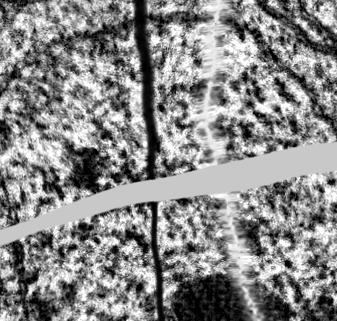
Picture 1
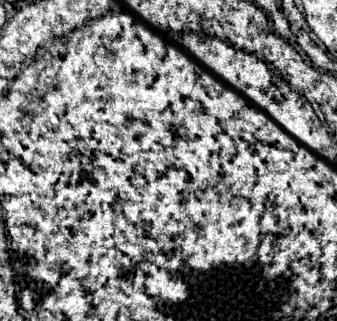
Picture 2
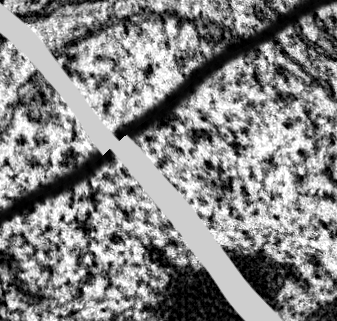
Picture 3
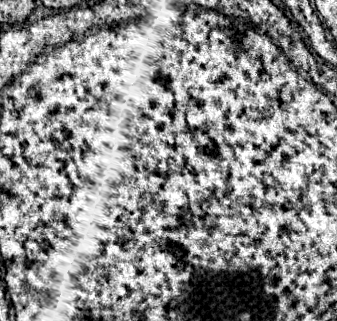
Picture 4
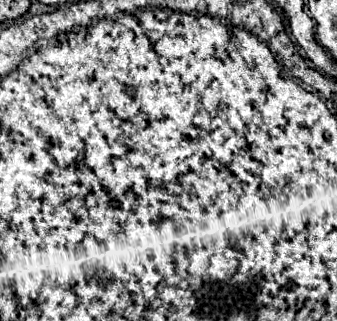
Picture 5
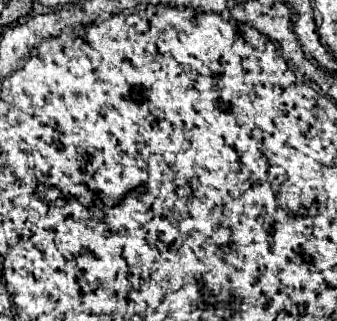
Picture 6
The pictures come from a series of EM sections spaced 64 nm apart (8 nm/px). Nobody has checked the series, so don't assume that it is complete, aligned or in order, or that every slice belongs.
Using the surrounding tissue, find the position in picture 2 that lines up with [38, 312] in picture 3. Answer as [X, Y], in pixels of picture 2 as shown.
[52, 306]

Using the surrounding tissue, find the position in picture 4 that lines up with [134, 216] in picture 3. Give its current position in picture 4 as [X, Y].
[152, 215]

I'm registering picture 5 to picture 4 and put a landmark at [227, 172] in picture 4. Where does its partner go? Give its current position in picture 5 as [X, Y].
[221, 179]

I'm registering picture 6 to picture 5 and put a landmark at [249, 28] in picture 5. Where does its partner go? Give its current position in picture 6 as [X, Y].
[253, 27]

